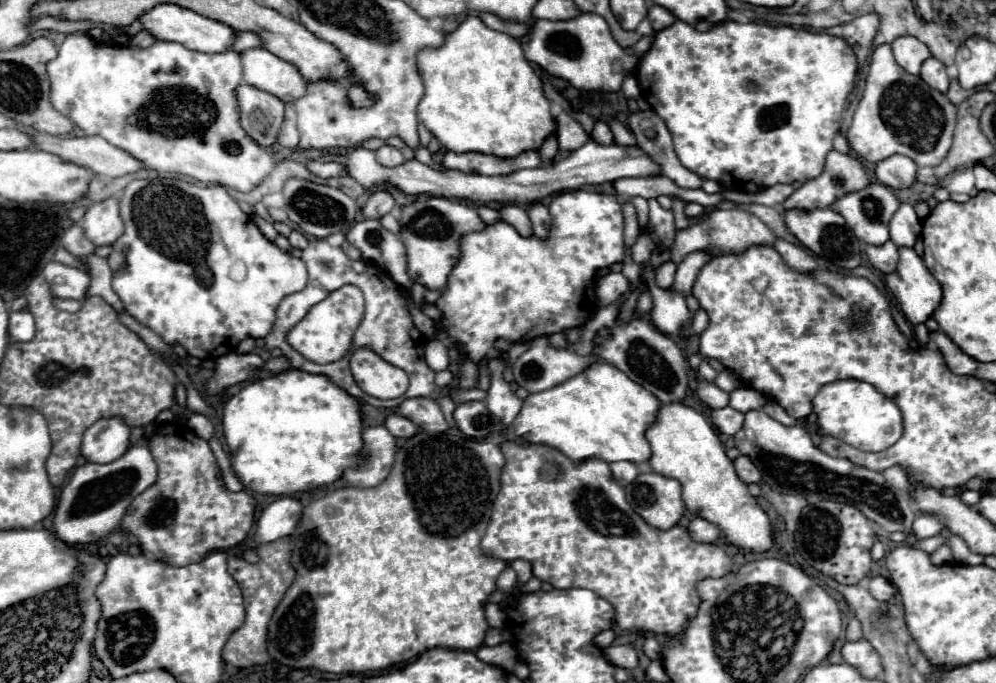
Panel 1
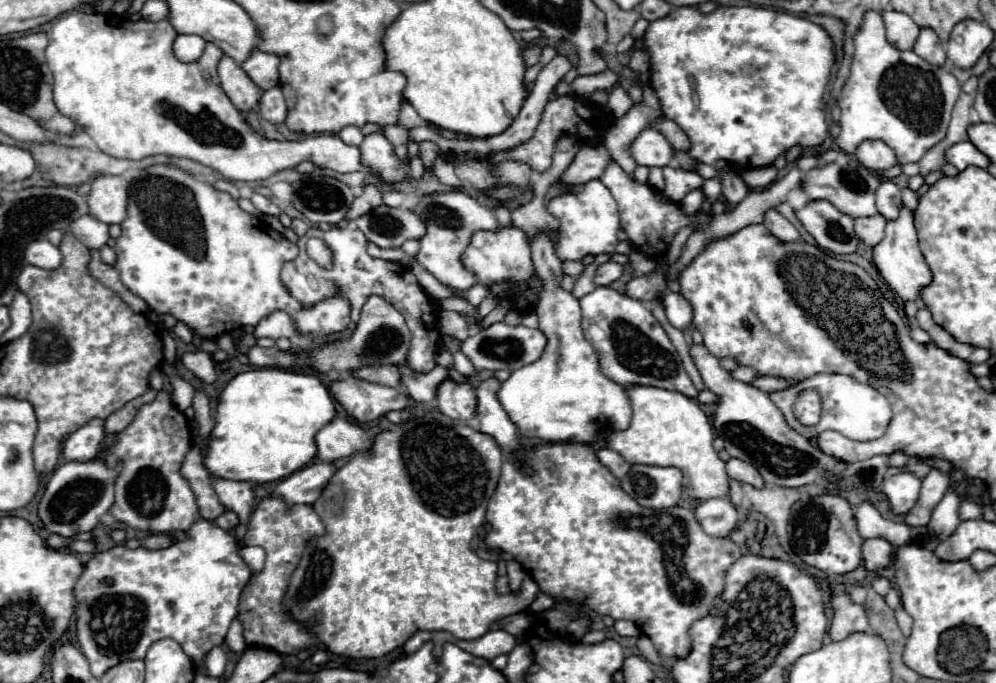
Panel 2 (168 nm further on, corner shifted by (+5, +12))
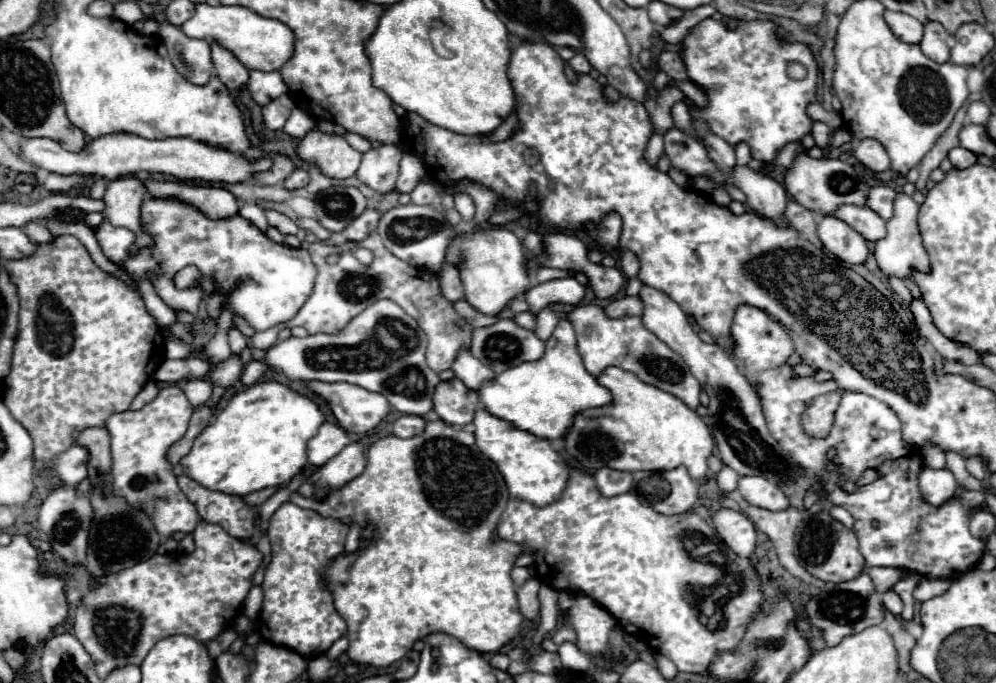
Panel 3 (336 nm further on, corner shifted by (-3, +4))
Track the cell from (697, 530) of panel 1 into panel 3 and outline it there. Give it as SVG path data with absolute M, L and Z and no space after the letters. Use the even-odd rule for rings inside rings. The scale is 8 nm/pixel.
M718 508L712 510L712 522L718 536L724 540L726 546L730 546L730 550L742 556L750 556L756 546L758 534L746 514L734 512L730 508Z

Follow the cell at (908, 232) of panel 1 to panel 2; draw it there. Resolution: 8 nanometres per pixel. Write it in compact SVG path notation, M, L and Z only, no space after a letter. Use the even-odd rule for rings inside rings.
M890 180L882 182L878 186L878 190L876 190L876 208L878 208L878 212L886 220L894 220L894 218L898 218L900 206L902 206L900 188L894 182L890 182Z

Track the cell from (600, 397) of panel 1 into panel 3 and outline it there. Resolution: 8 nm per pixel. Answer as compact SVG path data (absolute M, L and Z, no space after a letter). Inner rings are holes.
M560 318L560 322L556 324L556 330L552 332L552 336L546 340L546 354L538 360L538 362L524 362L522 366L514 366L514 370L506 370L506 374L498 374L494 380L486 382L480 390L478 396L484 404L484 408L502 418L512 422L516 428L526 430L538 438L544 440L564 440L566 434L572 430L576 416L582 410L588 408L600 408L600 406L612 406L614 398L610 394L608 388L604 388L586 368L582 362L582 356L578 352L576 346L576 334L572 328L572 322L568 318Z

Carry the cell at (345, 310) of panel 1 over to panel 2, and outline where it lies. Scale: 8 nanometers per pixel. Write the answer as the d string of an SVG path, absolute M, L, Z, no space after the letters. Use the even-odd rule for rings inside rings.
M156 166L148 170L146 176L134 180L130 184L128 216L120 226L122 236L114 242L118 256L114 266L122 284L132 294L140 296L150 310L158 314L172 314L202 338L218 338L242 326L256 326L264 316L276 310L284 310L294 316L298 330L310 336L340 332L350 322L350 306L346 300L324 300L306 312L300 302L290 296L280 278L282 264L298 256L298 246L264 224L258 216L244 212L230 194L214 190L210 184L196 180L184 170Z

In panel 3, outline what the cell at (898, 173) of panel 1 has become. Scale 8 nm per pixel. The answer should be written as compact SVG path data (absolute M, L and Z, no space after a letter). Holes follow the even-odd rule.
M866 138L858 142L858 148L854 150L854 156L872 172L886 172L890 168L890 156L886 154L884 146L878 140Z

